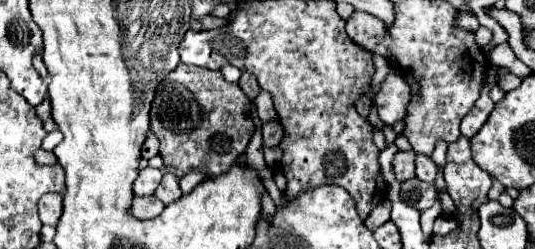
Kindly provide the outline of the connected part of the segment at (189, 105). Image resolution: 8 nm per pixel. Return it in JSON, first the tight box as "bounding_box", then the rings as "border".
{"bounding_box":[150,63,254,177],"border":[[[180,63],[158,85],[150,111],[150,127],[160,141],[164,165],[182,173],[202,171],[210,177],[228,173],[244,155],[254,133],[248,105],[250,101],[244,91],[238,85],[228,83],[220,71]]]}

